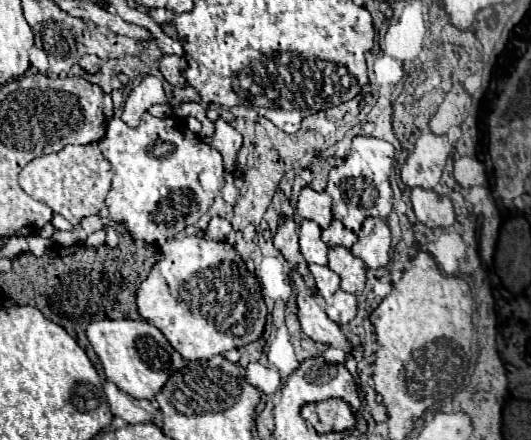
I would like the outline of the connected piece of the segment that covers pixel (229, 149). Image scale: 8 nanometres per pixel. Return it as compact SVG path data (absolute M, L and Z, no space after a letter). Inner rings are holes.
M219 118L215 122L215 134L207 138L207 144L223 156L225 174L233 174L237 152L241 148L241 134L233 126L229 126L225 120Z

